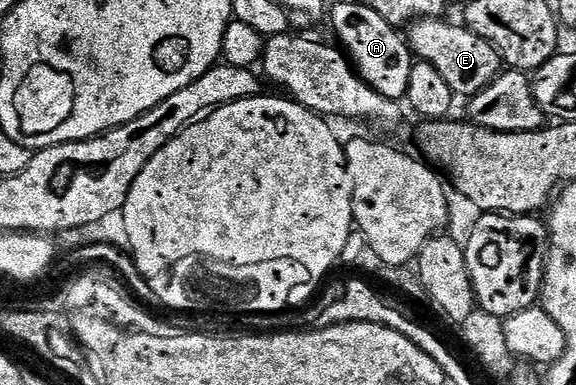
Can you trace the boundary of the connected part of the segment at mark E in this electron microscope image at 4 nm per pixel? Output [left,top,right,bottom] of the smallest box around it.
[408,18,502,97]

